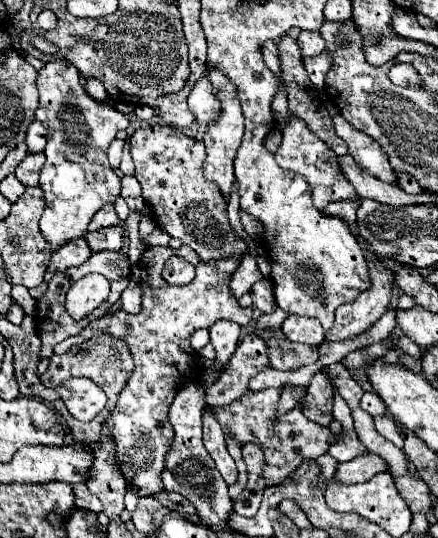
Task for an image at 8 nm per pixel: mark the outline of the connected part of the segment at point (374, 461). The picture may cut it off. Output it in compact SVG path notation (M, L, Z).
M367 453L367 455L355 457L353 461L339 463L339 467L337 467L335 475L333 475L333 481L339 481L339 483L363 483L363 481L369 481L373 475L377 475L381 471L387 471L387 463L379 455Z

